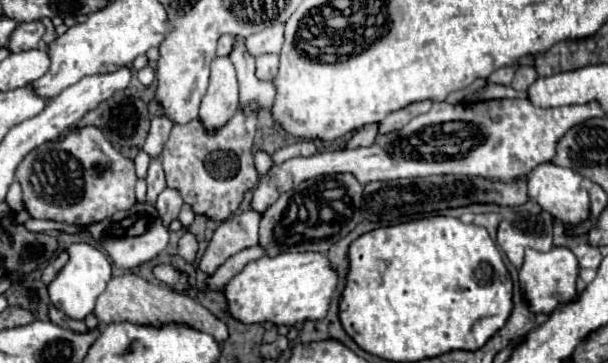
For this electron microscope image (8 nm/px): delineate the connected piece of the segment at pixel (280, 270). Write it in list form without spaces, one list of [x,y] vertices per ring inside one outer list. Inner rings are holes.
[[[281,253],[277,257],[263,255],[245,265],[223,289],[227,313],[243,325],[271,321],[275,325],[295,325],[297,321],[323,319],[329,299],[337,287],[337,273],[329,267],[323,253]]]

